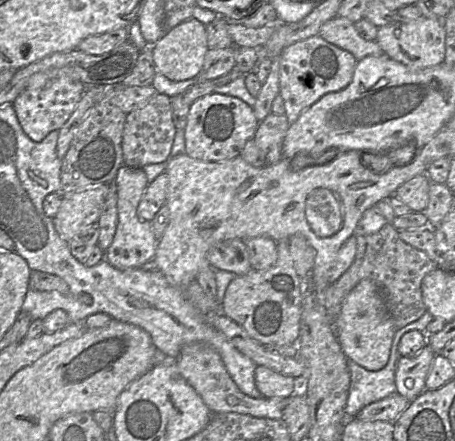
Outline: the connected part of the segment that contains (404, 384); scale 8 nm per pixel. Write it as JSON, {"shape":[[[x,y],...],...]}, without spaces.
{"shape":[[[427,345],[412,357],[400,356],[395,371],[396,393],[413,400],[425,389],[425,382],[436,353]]]}

